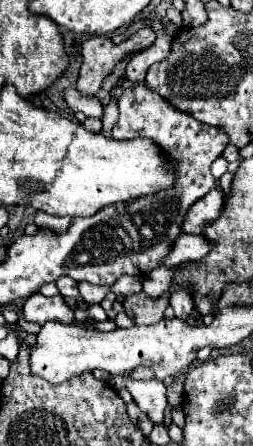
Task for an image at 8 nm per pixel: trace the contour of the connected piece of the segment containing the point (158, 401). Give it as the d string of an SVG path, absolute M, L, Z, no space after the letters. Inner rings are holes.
M110 375L108 383L116 389L128 389L130 395L134 397L134 401L138 403L140 411L146 413L156 425L164 425L164 409L168 405L166 399L166 387L162 381L150 379L150 381L136 381L128 375Z

